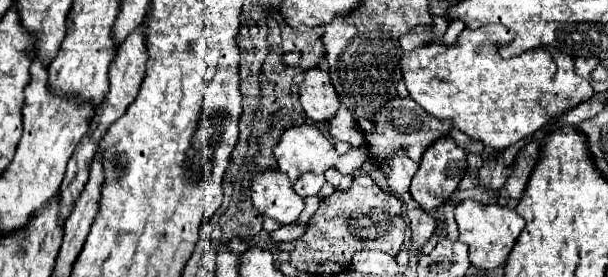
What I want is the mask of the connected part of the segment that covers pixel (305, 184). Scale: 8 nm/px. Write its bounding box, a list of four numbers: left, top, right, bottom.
[293,173,325,197]

